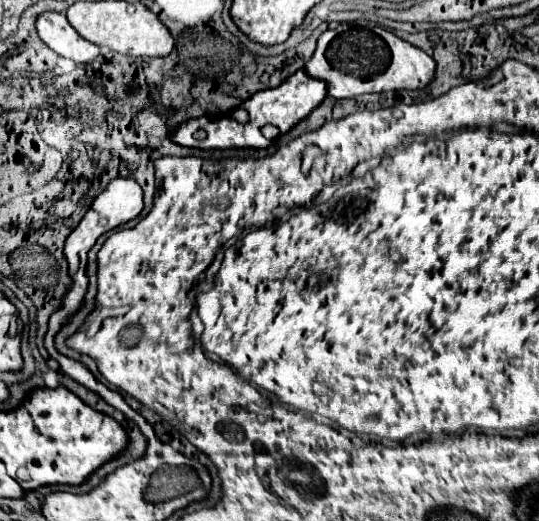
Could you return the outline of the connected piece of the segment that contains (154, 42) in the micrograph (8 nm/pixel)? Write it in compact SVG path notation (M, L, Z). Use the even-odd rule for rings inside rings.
M76 1L68 11L66 17L70 25L90 43L100 47L108 47L112 51L136 57L166 57L174 47L174 39L168 27L142 3L128 3L128 1Z

